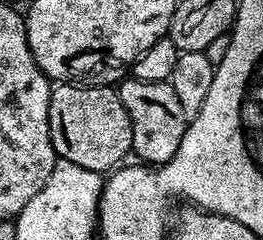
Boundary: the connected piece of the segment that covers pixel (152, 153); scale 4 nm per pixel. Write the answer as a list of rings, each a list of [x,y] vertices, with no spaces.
[[[129,76],[119,82],[118,92],[122,99],[122,107],[126,107],[126,111],[130,115],[132,153],[140,156],[141,158],[137,158],[141,162],[152,167],[162,166],[170,159],[174,159],[174,155],[182,143],[182,135],[188,129],[190,119],[182,111],[182,107],[178,103],[178,95],[174,95],[171,80],[142,83],[142,79]]]

